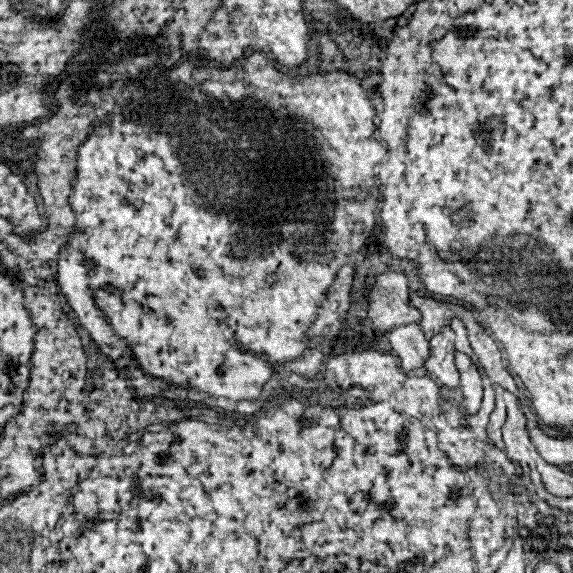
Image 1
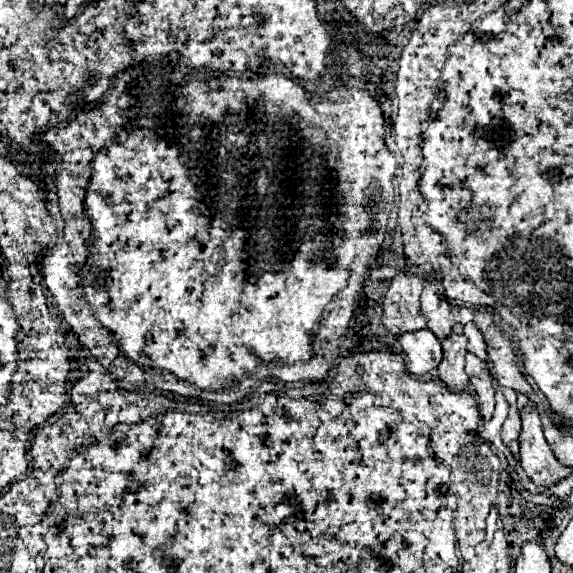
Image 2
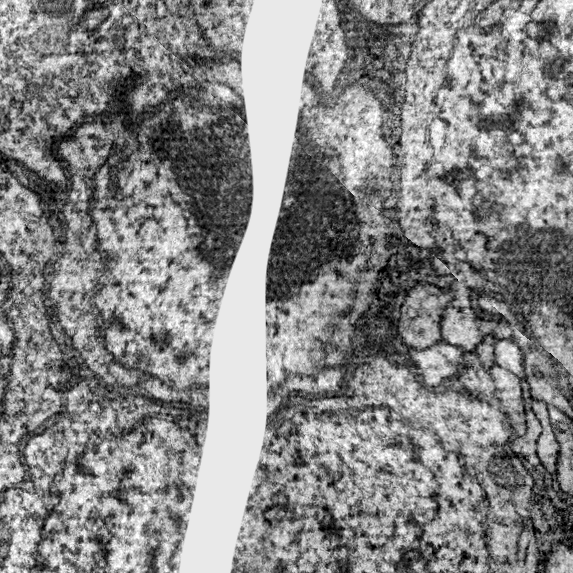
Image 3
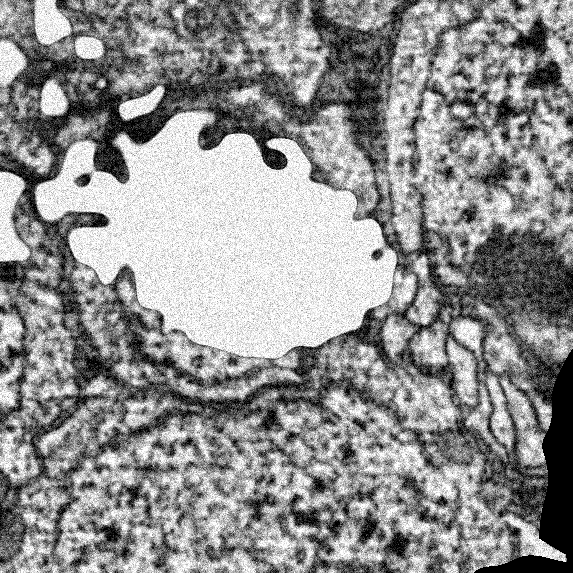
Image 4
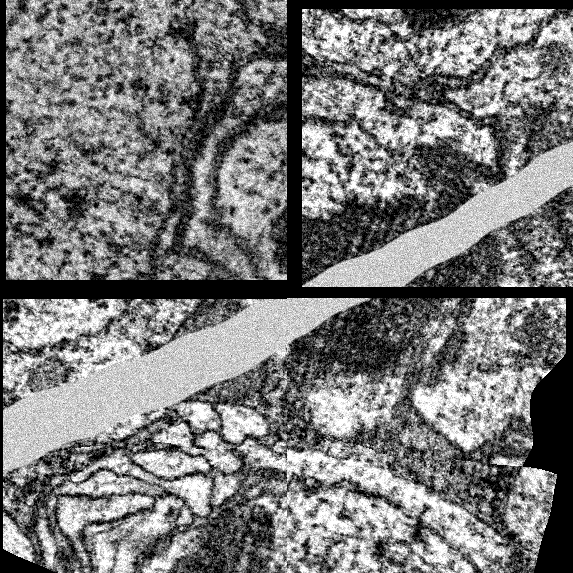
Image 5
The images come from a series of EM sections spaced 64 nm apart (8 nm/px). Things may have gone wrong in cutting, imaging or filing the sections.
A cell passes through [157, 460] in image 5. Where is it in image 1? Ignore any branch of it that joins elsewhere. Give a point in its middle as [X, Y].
[471, 382]

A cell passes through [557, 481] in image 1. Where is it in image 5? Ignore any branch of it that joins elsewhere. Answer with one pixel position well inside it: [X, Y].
[74, 515]

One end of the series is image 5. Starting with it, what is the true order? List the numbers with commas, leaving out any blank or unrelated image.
5, 4, 3, 2, 1

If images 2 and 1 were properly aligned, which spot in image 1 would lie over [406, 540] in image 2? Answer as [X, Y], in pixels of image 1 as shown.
[421, 546]

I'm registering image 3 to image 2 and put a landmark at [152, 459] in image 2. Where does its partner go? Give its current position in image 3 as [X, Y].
[141, 467]

